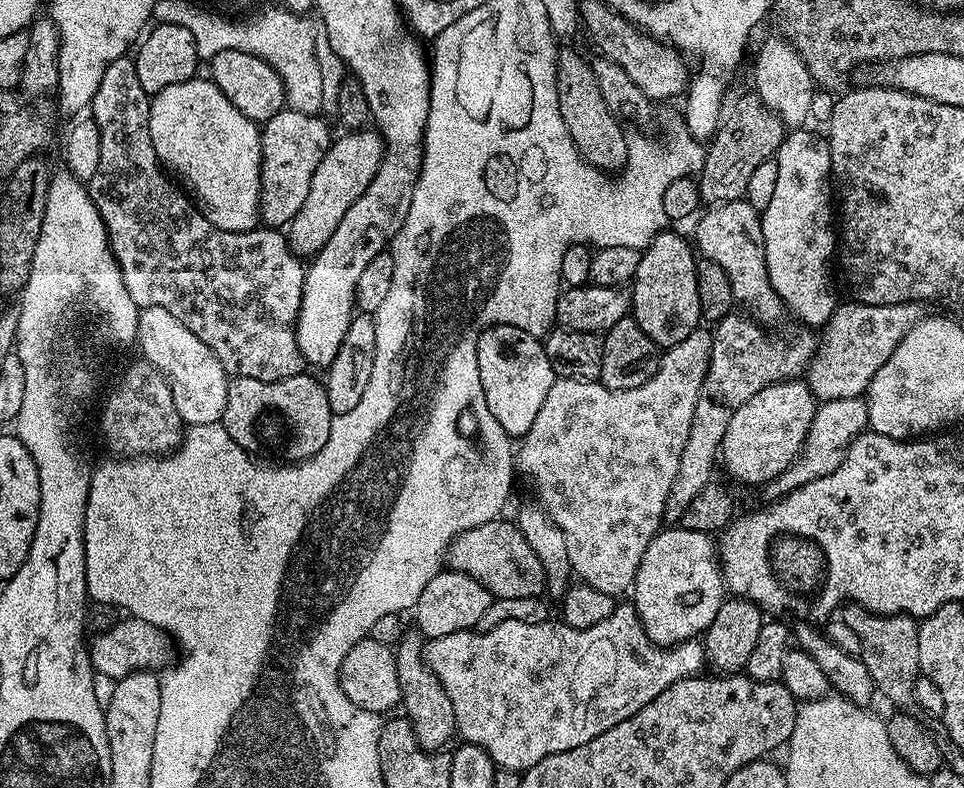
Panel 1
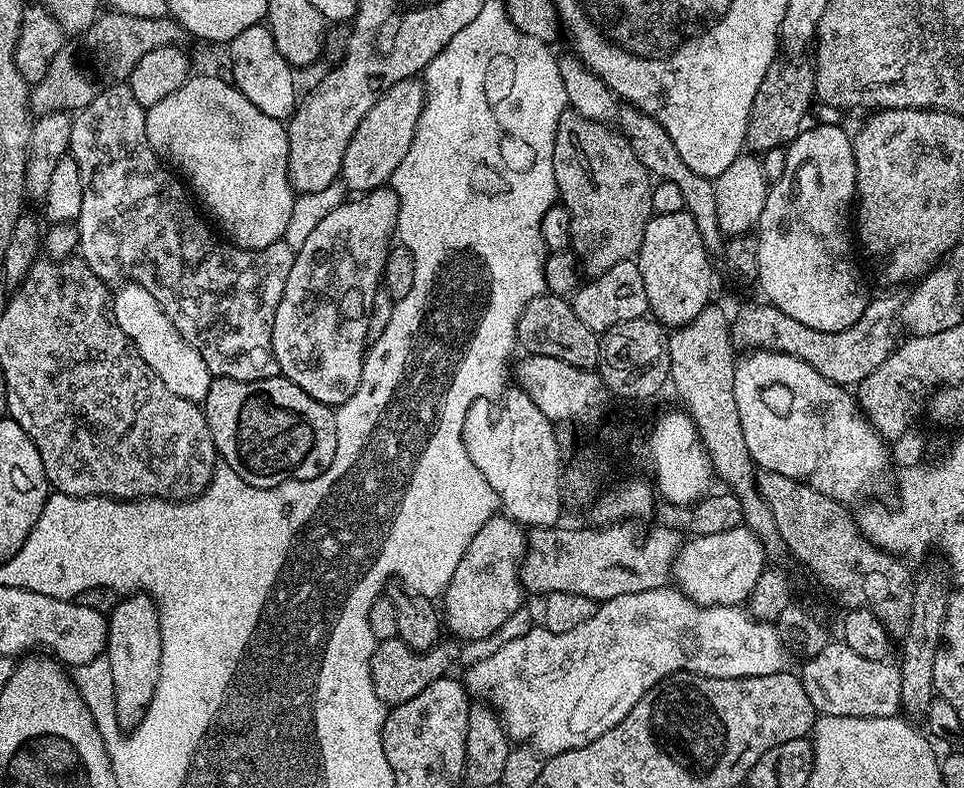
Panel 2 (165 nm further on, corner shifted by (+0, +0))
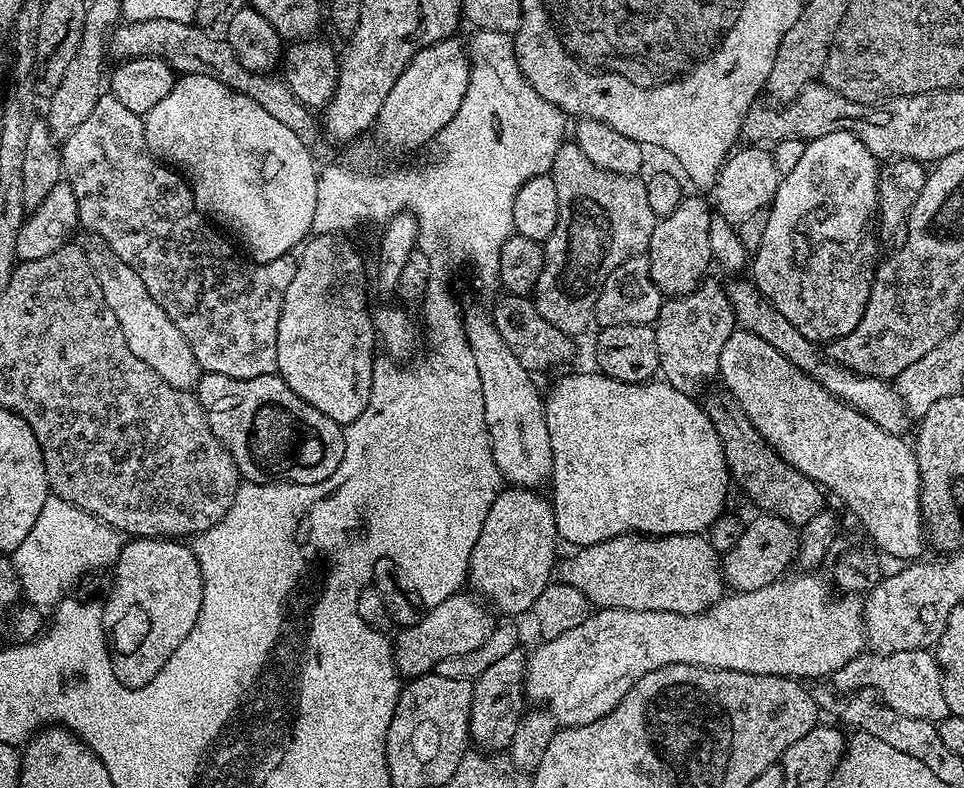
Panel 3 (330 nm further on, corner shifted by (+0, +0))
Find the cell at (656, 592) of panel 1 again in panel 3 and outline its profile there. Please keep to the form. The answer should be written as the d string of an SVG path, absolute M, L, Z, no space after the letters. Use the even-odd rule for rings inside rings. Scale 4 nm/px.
M756 514L744 525L742 538L733 548L722 556L722 571L729 585L733 584L736 592L762 590L785 575L788 567L793 567L798 547L798 532L789 520L771 514Z

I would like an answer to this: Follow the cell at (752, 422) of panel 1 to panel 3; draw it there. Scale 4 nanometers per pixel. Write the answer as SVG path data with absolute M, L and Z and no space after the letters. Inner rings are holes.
M737 330L730 334L730 338L726 338L726 346L722 346L722 354L720 355L719 379L724 379L723 387L734 398L738 398L738 402L742 406L742 410L746 410L746 418L750 418L750 422L754 422L754 426L758 430L758 434L762 434L762 438L766 438L766 442L785 460L790 466L794 466L794 470L798 470L802 474L806 474L806 478L810 478L821 489L833 492L854 515L860 519L860 524L865 528L867 539L875 544L877 549L885 557L893 556L894 559L900 560L896 562L912 562L917 559L916 556L923 548L926 548L926 529L924 526L924 516L920 512L920 471L918 470L918 462L916 461L916 450L911 443L907 444L904 436L895 436L890 434L870 420L866 414L862 414L858 410L854 410L846 401L839 400L834 394L830 394L830 390L826 390L814 378L810 378L802 370L795 368L786 358L782 358L782 354L778 354L778 350L774 350L774 346L770 346L770 342L762 342L762 338L758 338L758 334L750 334L743 330Z

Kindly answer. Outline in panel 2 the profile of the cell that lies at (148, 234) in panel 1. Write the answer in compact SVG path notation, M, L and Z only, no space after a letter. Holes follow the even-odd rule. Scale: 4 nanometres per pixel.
M123 83L109 84L85 108L80 109L72 116L68 150L72 160L78 162L78 174L82 174L82 210L74 222L74 227L78 237L78 255L81 260L86 262L86 266L90 266L90 270L94 270L94 274L98 274L98 278L102 278L106 282L120 280L116 282L131 282L150 290L150 294L154 294L154 298L158 298L158 302L164 313L170 318L170 322L174 322L178 334L182 334L182 338L186 338L186 342L190 342L190 346L194 346L194 350L198 350L198 354L202 354L202 362L206 362L213 377L225 376L235 380L265 380L271 376L281 375L274 354L272 335L274 334L274 314L278 310L278 302L282 302L282 290L286 290L286 278L290 278L290 266L294 266L294 258L296 257L295 251L290 245L286 244L284 240L279 240L265 248L253 250L238 248L227 239L221 238L219 235L216 237L208 229L209 221L201 215L197 205L190 199L189 189L165 167L160 157L150 146L150 142L146 138L146 110Z

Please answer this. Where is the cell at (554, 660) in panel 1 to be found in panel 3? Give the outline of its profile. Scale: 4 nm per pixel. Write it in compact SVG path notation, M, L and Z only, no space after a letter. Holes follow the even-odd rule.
M816 574L800 575L804 576L796 576L793 580L781 578L770 586L762 586L762 590L750 590L749 592L736 592L735 594L725 595L724 599L719 600L713 608L708 608L706 611L698 613L697 616L670 614L662 610L622 610L621 608L602 608L593 611L586 618L586 622L582 622L582 626L574 626L574 630L566 630L566 634L558 634L558 638L553 640L544 640L533 650L532 656L530 652L524 666L524 695L531 703L532 700L536 703L533 705L543 706L547 711L551 712L556 718L557 725L571 726L573 724L589 724L606 714L610 714L610 710L614 706L618 706L618 702L622 702L622 698L626 698L630 686L634 686L634 682L638 682L638 678L650 674L650 670L658 670L662 666L670 666L671 664L689 664L699 668L729 668L739 672L766 674L767 676L791 676L793 678L805 678L804 676L831 677L833 672L836 672L842 666L846 666L846 662L850 662L854 657L861 655L865 651L864 605L852 594L828 596L827 586L816 577Z

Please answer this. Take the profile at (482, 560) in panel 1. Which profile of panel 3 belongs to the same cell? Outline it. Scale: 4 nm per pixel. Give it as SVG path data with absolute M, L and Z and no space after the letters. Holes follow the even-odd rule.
M627 532L606 542L576 548L573 553L559 561L559 583L582 590L589 605L597 609L662 610L697 616L726 595L721 557L704 534L645 536Z

